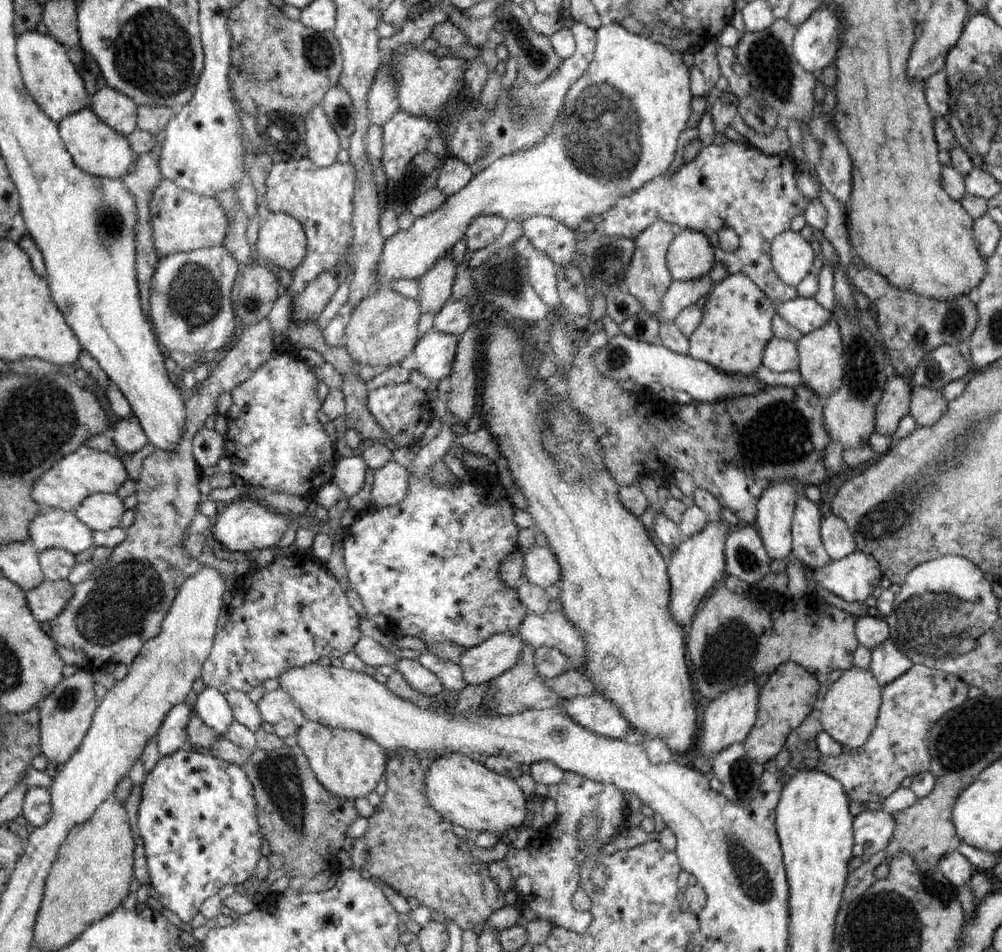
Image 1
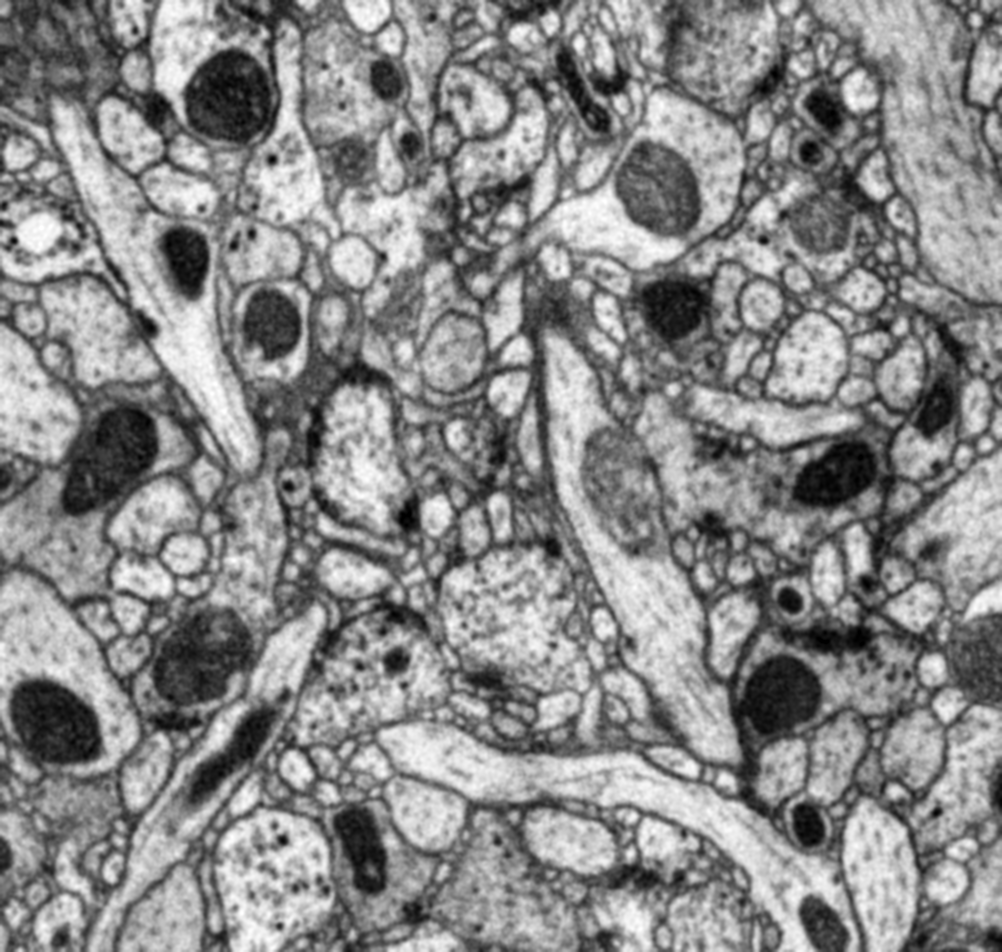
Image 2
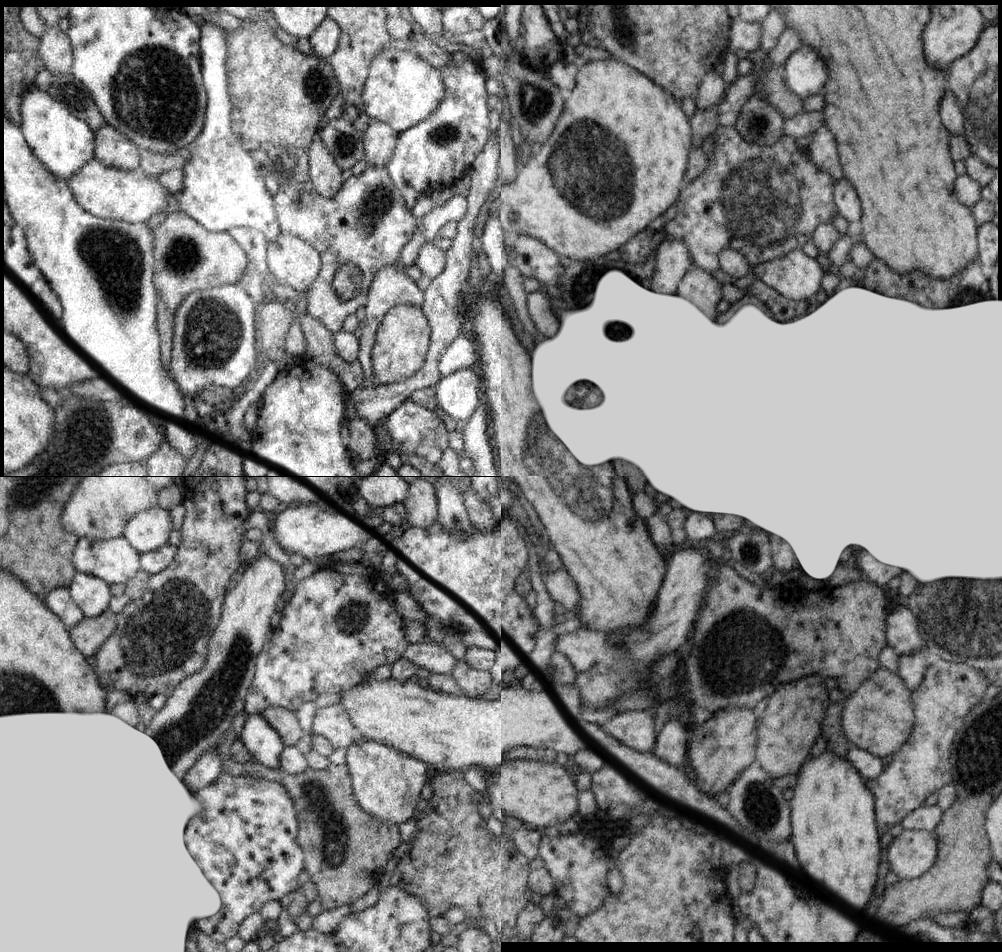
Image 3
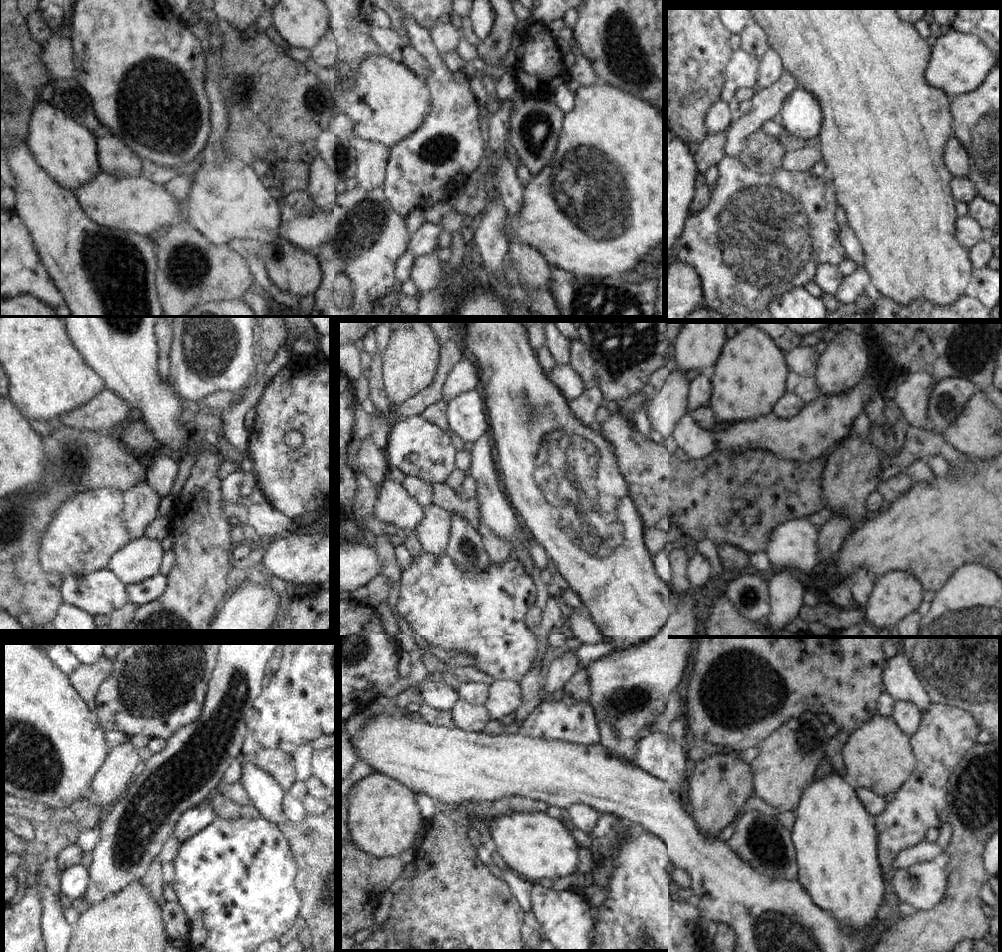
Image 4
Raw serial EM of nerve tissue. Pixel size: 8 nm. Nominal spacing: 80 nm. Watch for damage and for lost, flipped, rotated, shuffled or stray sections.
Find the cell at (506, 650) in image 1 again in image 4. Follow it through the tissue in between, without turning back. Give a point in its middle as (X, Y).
(505, 696)

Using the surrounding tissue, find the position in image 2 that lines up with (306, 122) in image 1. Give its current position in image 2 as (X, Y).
(378, 147)

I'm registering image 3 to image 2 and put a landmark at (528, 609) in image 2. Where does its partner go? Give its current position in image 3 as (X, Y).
(478, 579)

